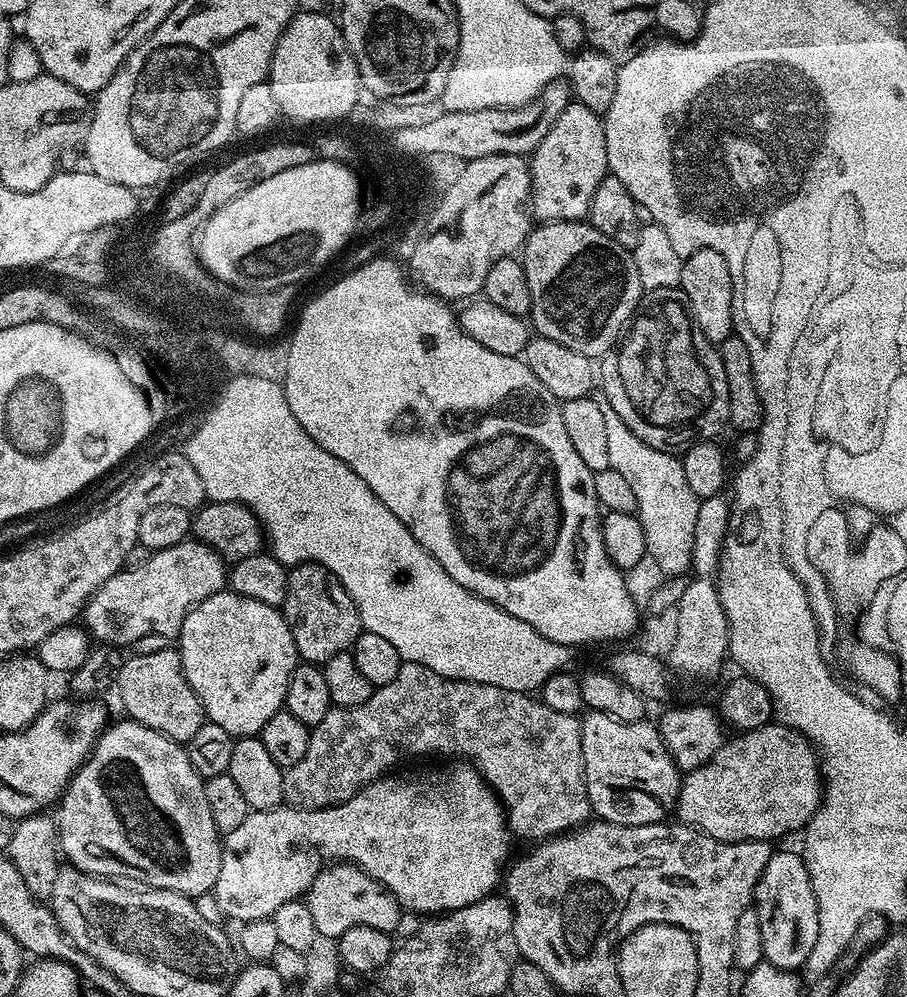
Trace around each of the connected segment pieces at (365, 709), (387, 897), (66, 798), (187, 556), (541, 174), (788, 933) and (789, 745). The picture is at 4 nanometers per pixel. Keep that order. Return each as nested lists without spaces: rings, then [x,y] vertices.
[[[401,663],[398,678],[394,682],[386,682],[386,686],[375,689],[373,694],[362,706],[353,708],[338,708],[333,706],[310,731],[310,747],[306,749],[306,758],[298,762],[298,766],[290,766],[284,773],[284,799],[293,808],[330,808],[333,804],[341,804],[354,794],[358,794],[368,784],[379,780],[381,776],[391,773],[392,768],[400,760],[400,748],[408,756],[465,756],[467,763],[477,769],[488,782],[488,787],[499,797],[506,813],[508,826],[513,837],[525,836],[531,842],[543,842],[553,836],[559,836],[569,830],[575,830],[593,815],[592,803],[588,801],[588,791],[584,781],[584,763],[582,762],[582,734],[580,733],[580,720],[570,714],[558,714],[550,710],[539,698],[533,698],[527,692],[502,690],[498,686],[486,686],[478,682],[466,682],[446,678],[442,674],[434,674],[426,666]]]
[[[333,862],[323,868],[308,888],[306,903],[318,935],[339,938],[356,926],[372,926],[374,930],[392,934],[400,926],[402,909],[395,894],[357,864]]]
[[[127,718],[121,719],[121,724],[116,724],[113,728],[105,727],[100,733],[92,755],[80,765],[78,771],[72,775],[72,781],[64,789],[63,796],[58,801],[60,814],[58,813],[59,829],[59,851],[63,859],[71,867],[88,876],[98,876],[101,878],[123,878],[128,882],[135,882],[140,886],[149,888],[161,888],[162,890],[174,890],[183,896],[201,898],[213,891],[218,882],[218,870],[222,866],[222,834],[214,826],[214,818],[210,815],[210,802],[206,802],[206,790],[204,789],[205,779],[199,776],[190,762],[187,751],[168,736],[158,734],[146,726],[142,726],[136,720]]]
[[[189,538],[183,540],[178,546],[170,546],[161,552],[153,552],[150,558],[146,558],[146,562],[142,562],[141,564],[133,564],[125,567],[121,571],[114,573],[114,575],[111,576],[110,579],[108,579],[105,584],[103,584],[101,588],[99,588],[96,593],[91,596],[90,599],[88,599],[88,603],[85,604],[84,611],[82,613],[82,624],[89,637],[91,637],[93,641],[101,640],[99,643],[104,646],[111,646],[110,644],[127,644],[127,646],[133,646],[140,638],[145,638],[148,634],[164,634],[170,636],[171,638],[176,638],[179,637],[180,631],[182,630],[182,622],[186,618],[186,614],[190,614],[190,610],[192,608],[197,608],[199,604],[206,602],[206,598],[210,598],[214,594],[225,591],[225,588],[225,561],[221,560],[220,555],[218,555],[213,548],[208,548],[195,538]]]
[[[569,102],[558,114],[542,142],[530,154],[532,170],[532,199],[530,208],[533,213],[540,212],[539,219],[583,221],[590,210],[594,190],[598,182],[609,175],[606,158],[606,134],[601,113],[586,106]]]
[[[773,851],[766,870],[762,870],[762,878],[756,883],[754,906],[762,926],[764,960],[787,970],[803,969],[818,938],[818,906],[804,857],[799,851]]]
[[[773,722],[736,734],[700,767],[683,773],[675,815],[679,823],[697,828],[710,838],[722,842],[766,840],[776,842],[779,836],[799,833],[812,821],[822,803],[822,760],[807,736],[788,724]]]

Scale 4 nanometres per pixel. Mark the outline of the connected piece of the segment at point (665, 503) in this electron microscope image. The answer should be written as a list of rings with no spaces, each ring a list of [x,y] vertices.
[[[601,399],[600,408],[606,418],[606,443],[610,453],[608,467],[618,470],[618,474],[626,478],[634,490],[634,498],[638,498],[635,515],[639,516],[646,534],[646,550],[661,566],[665,577],[680,578],[692,566],[694,525],[698,522],[698,506],[701,502],[686,482],[684,461],[672,452],[646,446],[642,438],[635,436],[625,426],[624,419],[613,410],[611,400]]]

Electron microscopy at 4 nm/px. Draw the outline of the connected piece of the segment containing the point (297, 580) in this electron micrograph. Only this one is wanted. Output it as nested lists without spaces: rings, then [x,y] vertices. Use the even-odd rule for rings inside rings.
[[[298,564],[289,571],[284,621],[290,626],[296,655],[305,664],[322,666],[334,654],[347,652],[360,637],[360,615],[342,582],[321,564]]]

